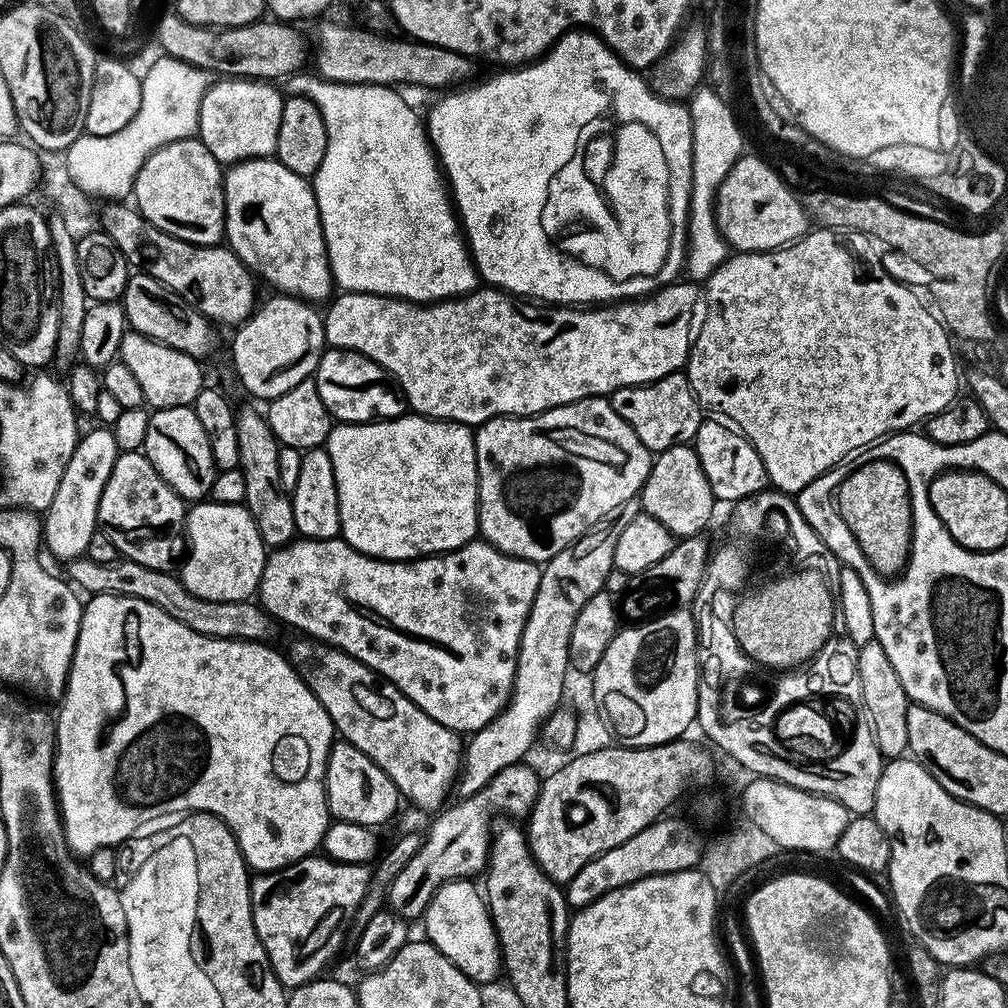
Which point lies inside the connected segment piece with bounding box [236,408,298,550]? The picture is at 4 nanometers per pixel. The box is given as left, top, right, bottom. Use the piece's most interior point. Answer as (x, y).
(268, 502)

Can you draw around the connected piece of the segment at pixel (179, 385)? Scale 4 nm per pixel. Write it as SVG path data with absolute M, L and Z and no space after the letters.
M129 330L124 333L118 360L131 370L134 378L138 378L145 405L152 410L195 405L198 394L206 386L204 372L200 369L201 361L197 357L159 344L157 340L151 340L141 332Z

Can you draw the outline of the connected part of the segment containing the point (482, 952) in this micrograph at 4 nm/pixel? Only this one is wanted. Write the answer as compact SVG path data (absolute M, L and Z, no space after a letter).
M468 878L451 880L432 895L422 917L423 935L455 968L462 970L466 978L481 986L495 981L501 975L502 957L492 915L488 912L481 889L477 885L475 888L472 883Z

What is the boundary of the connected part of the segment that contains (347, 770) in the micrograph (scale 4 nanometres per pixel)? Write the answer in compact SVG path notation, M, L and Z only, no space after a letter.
M337 739L328 755L328 765L324 775L324 799L328 802L328 811L335 819L377 826L384 824L402 804L402 797L394 782L379 766L358 746L349 744L347 740Z

